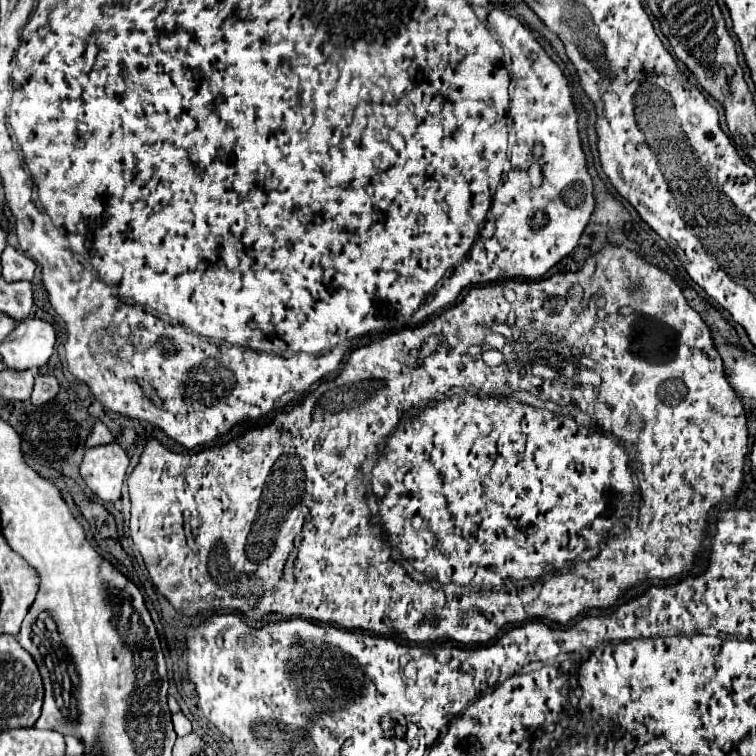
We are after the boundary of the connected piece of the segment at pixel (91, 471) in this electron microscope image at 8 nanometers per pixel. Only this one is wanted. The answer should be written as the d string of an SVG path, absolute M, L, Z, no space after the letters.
M118 444L88 448L80 466L84 484L104 502L118 502L130 458Z

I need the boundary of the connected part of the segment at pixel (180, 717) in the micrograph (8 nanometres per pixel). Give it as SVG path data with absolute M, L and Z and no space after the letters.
M182 712L174 714L174 716L172 716L172 722L174 722L174 730L176 730L176 734L178 734L178 736L186 736L186 734L190 734L190 732L192 732L190 720L188 720Z

